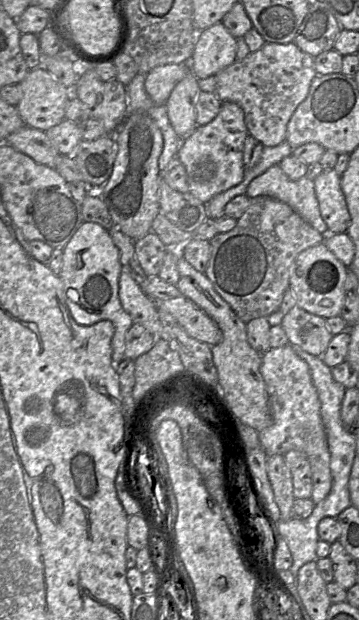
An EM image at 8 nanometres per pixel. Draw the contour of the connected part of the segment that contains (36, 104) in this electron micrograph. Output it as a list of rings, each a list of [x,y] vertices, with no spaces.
[[[41,65],[30,69],[19,84],[21,99],[16,108],[26,126],[47,131],[65,119],[66,106],[72,90],[62,85],[45,67]]]

